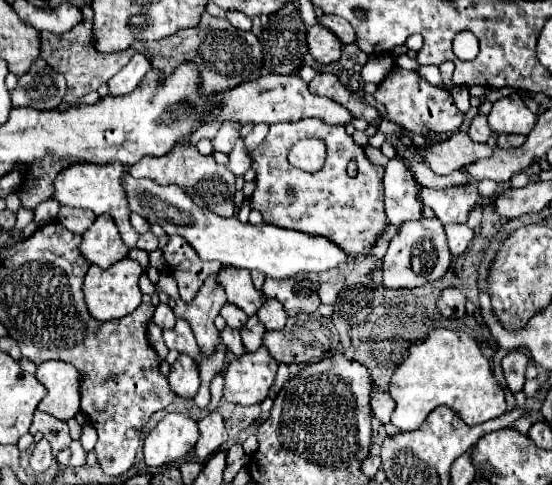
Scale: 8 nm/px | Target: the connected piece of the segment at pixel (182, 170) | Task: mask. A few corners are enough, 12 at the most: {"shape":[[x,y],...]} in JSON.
{"shape":[[195,144],[143,156],[133,178],[177,184],[231,218],[235,176]]}

